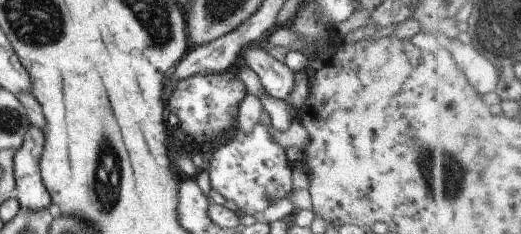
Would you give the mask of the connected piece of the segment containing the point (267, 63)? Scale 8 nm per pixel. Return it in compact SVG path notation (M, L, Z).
M253 42L243 46L239 52L246 66L257 75L262 90L277 100L285 101L286 96L293 90L291 69L277 62L267 51L255 46Z

